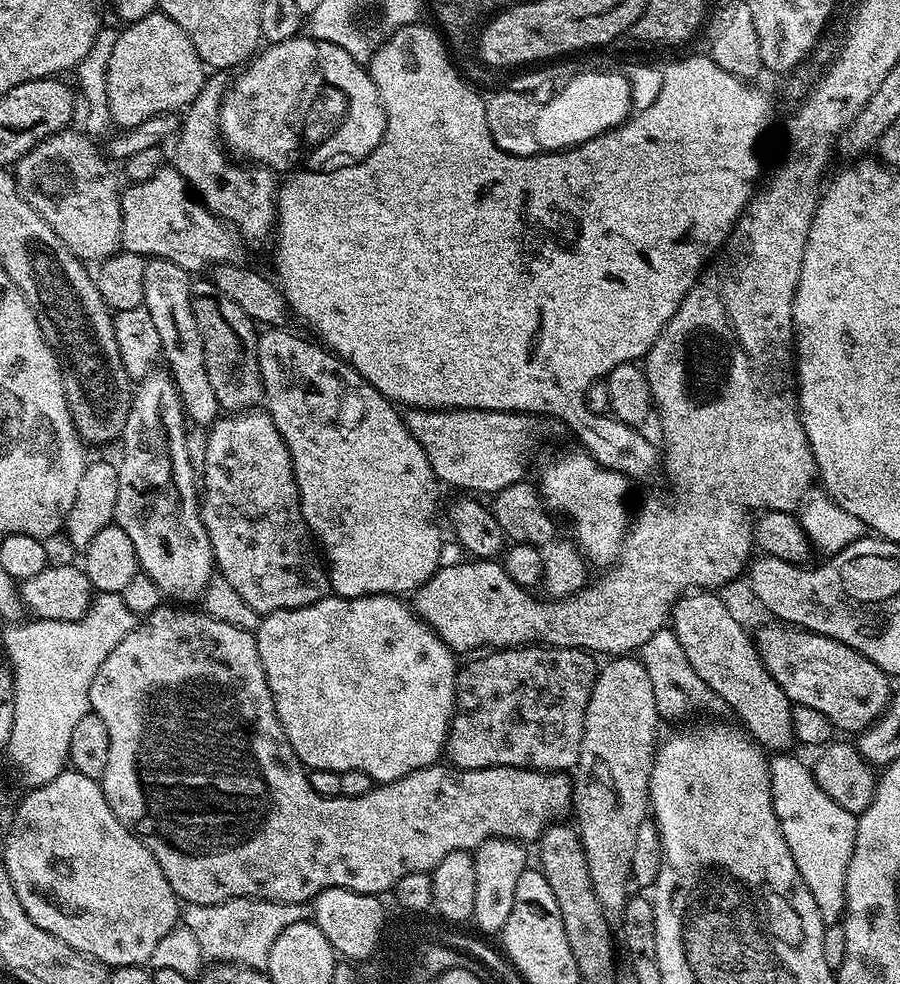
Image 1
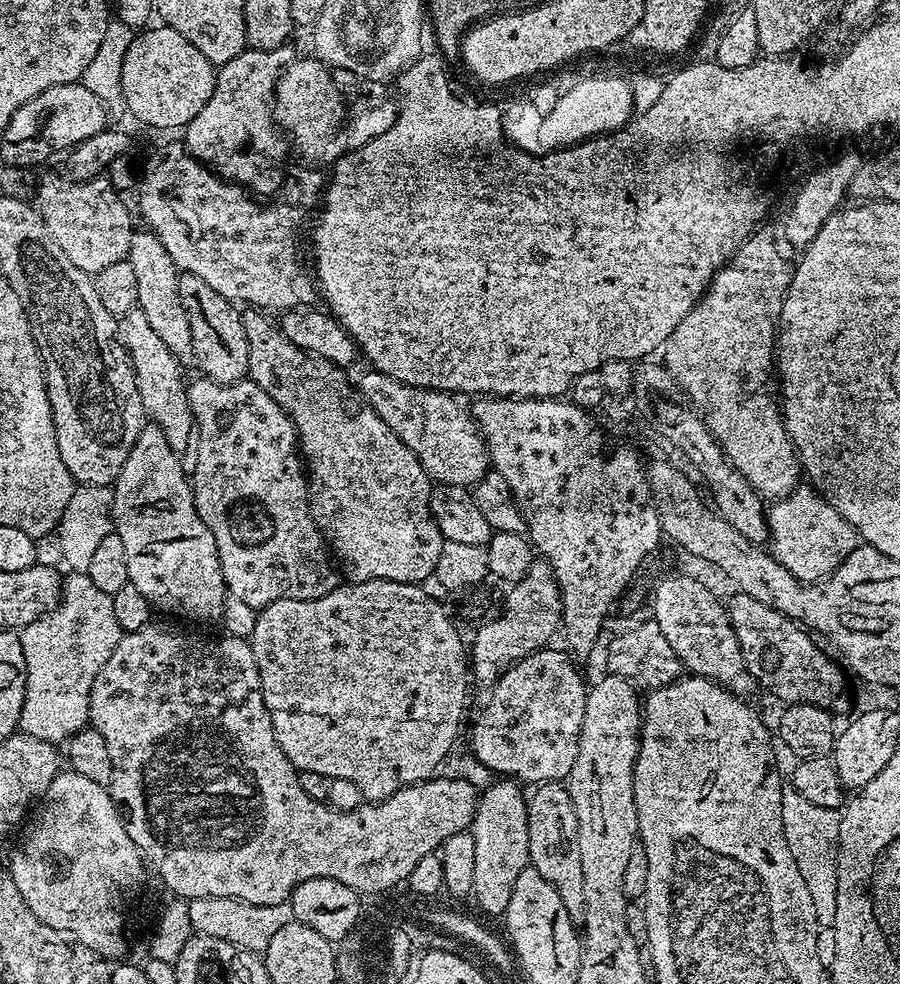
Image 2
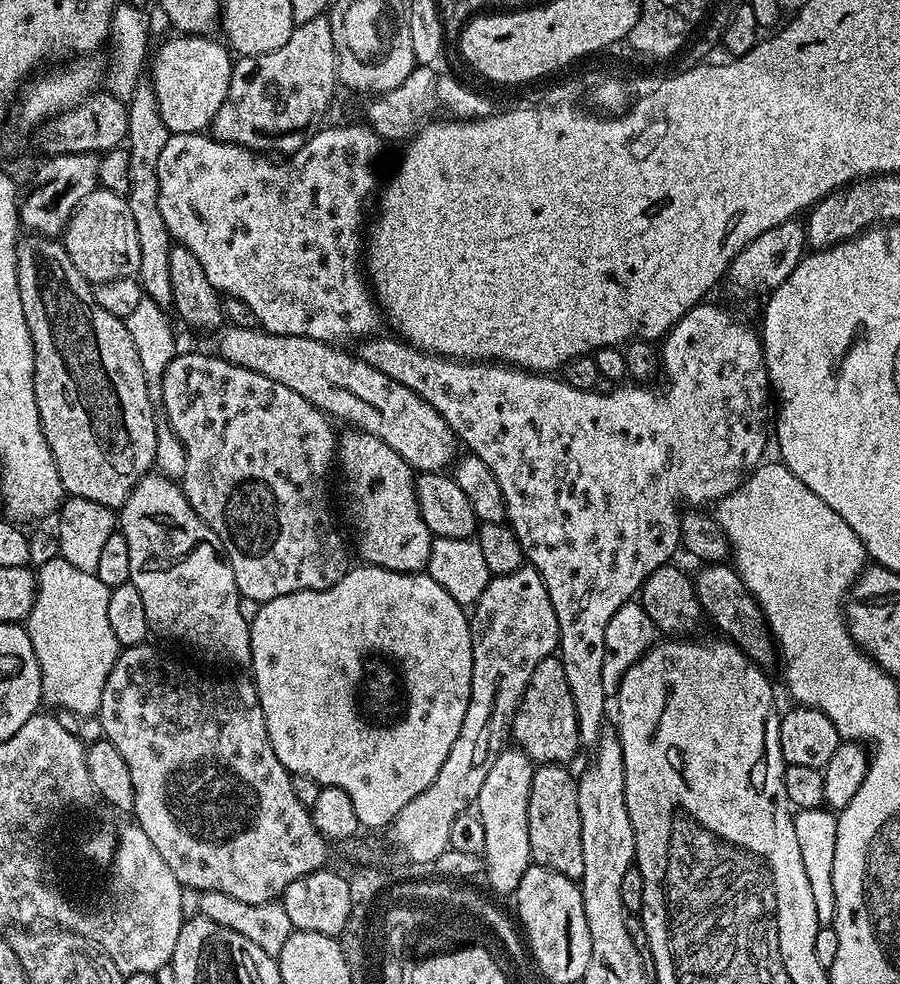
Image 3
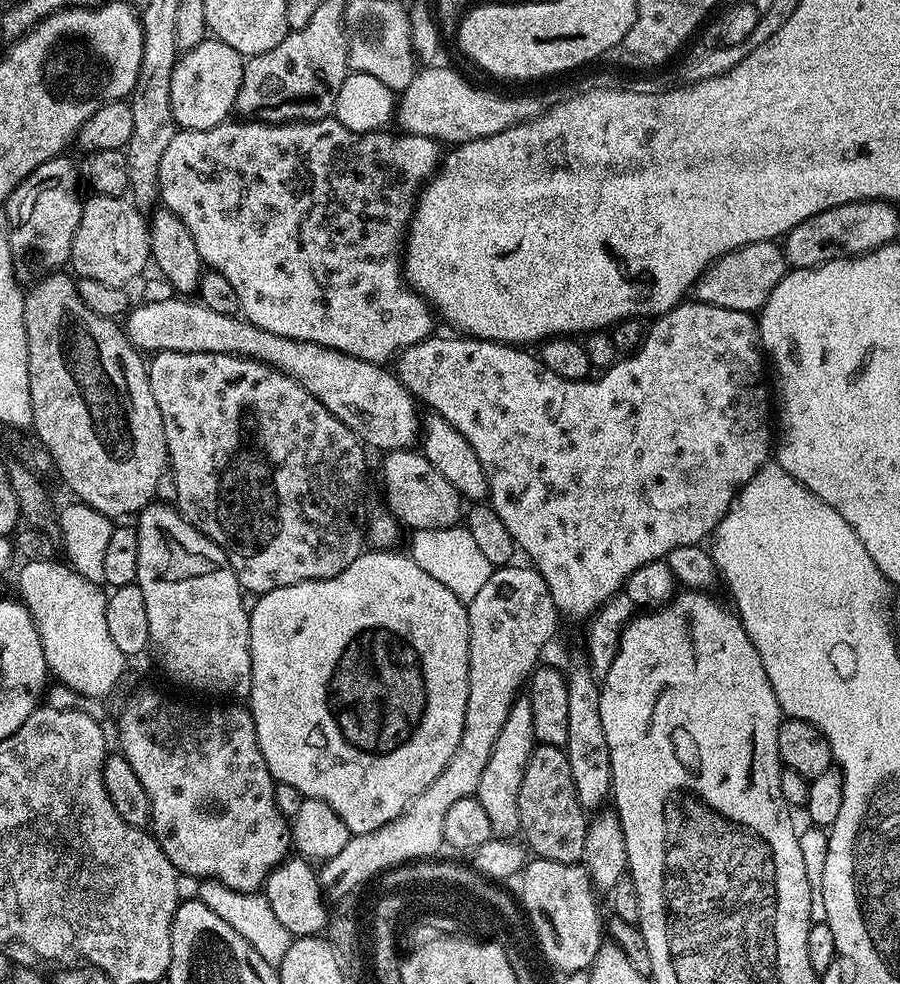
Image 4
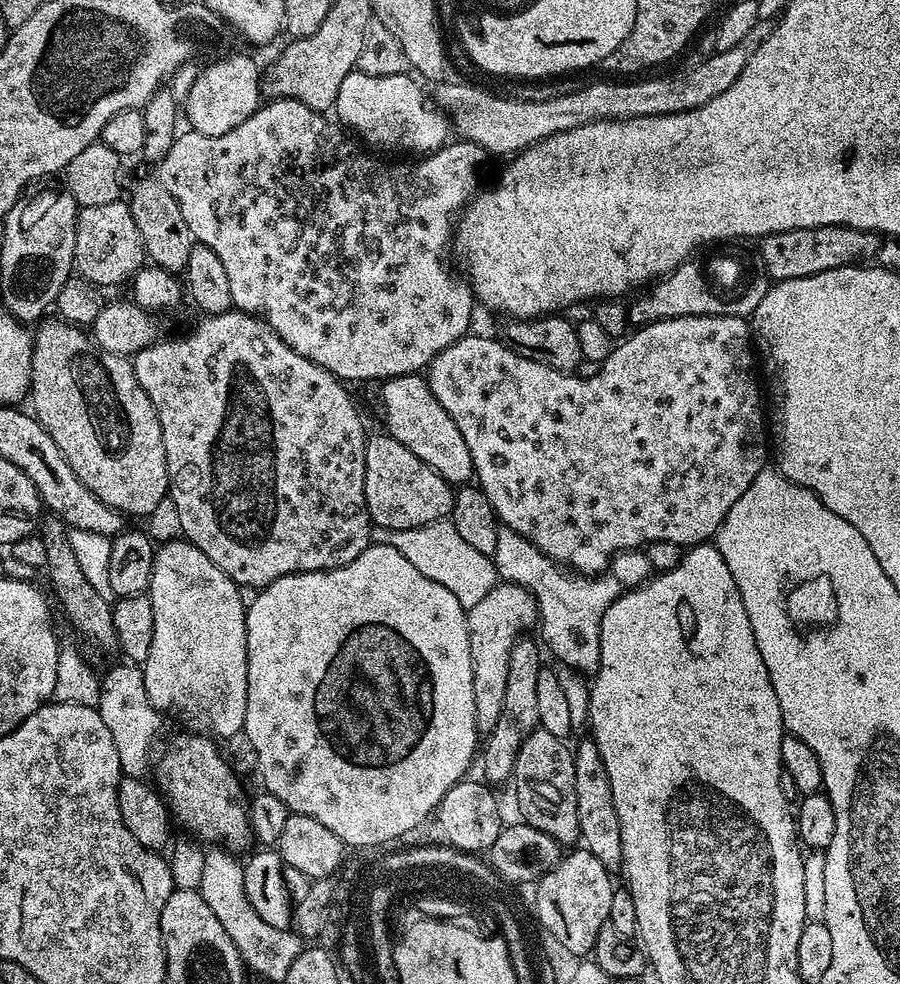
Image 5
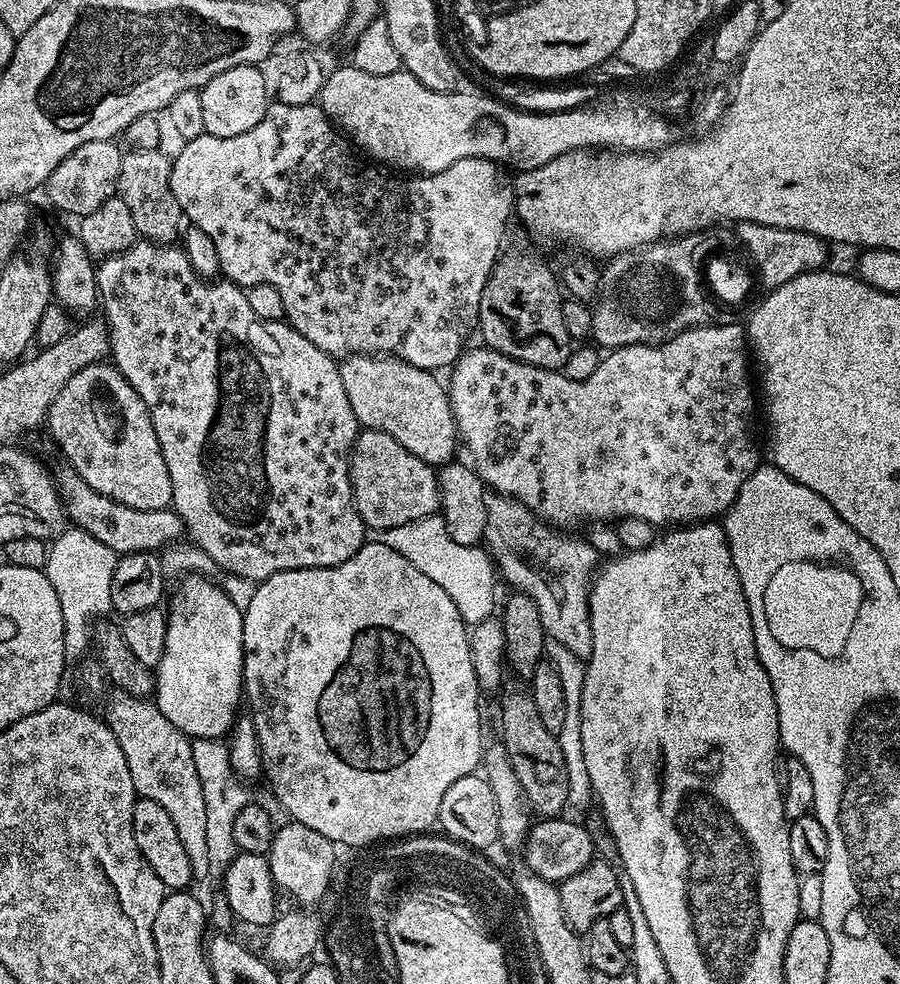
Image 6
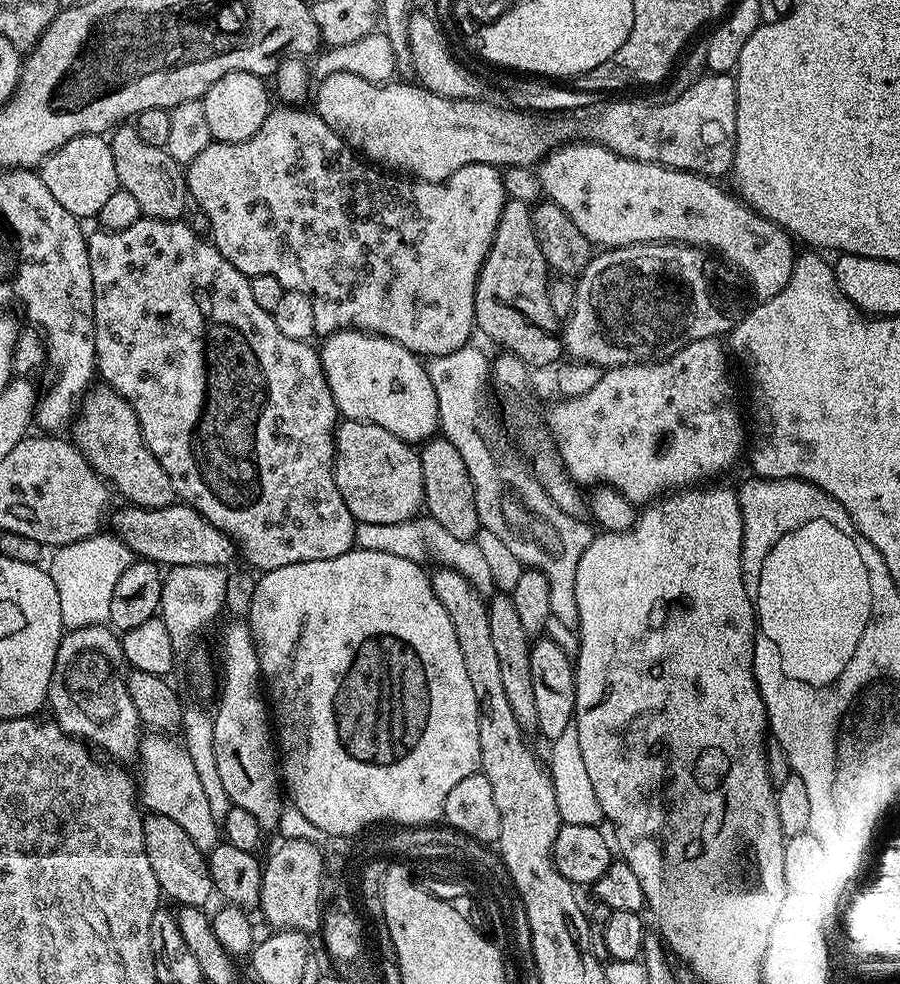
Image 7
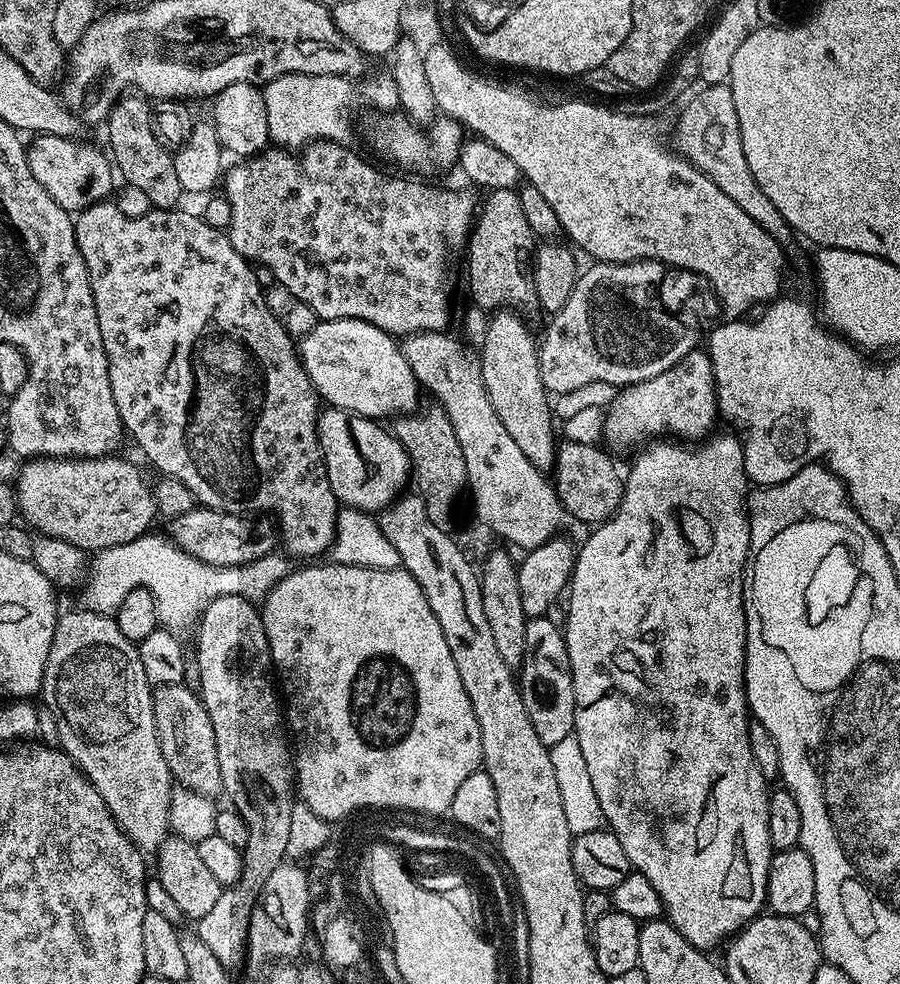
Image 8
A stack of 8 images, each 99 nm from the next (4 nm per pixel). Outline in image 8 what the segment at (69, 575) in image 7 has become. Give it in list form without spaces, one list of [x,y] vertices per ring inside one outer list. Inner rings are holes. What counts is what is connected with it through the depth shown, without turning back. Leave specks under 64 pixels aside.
[[[145,534],[125,544],[104,548],[91,557],[82,603],[85,609],[112,616],[130,590],[145,588],[154,598],[157,621],[169,630],[181,630],[195,625],[204,607],[216,596],[234,594],[253,602],[263,601],[269,590],[290,571],[289,561],[280,554],[263,556],[242,566],[215,568],[183,552],[167,535],[152,535]]]

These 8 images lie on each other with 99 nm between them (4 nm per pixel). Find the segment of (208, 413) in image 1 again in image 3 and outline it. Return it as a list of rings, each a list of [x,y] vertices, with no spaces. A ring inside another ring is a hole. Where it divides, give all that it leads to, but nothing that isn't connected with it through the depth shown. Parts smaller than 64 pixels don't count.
[[[141,78],[138,86],[134,86],[134,94],[126,102],[128,106],[128,134],[126,147],[130,154],[130,183],[126,199],[130,206],[130,214],[134,214],[134,230],[138,230],[138,279],[144,288],[144,295],[161,306],[172,304],[170,290],[170,250],[173,238],[168,232],[166,221],[162,218],[162,210],[158,210],[158,157],[162,154],[162,146],[166,146],[169,130],[166,122],[162,122],[156,98],[152,94],[152,85]]]

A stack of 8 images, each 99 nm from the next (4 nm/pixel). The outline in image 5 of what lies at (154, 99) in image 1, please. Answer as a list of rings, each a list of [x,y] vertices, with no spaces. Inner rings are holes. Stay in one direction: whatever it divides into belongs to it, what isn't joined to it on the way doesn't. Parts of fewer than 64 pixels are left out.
[[[224,56],[213,64],[204,64],[197,81],[190,86],[190,94],[182,108],[191,131],[207,136],[226,134],[234,126],[242,126],[262,104],[262,68],[248,56]]]

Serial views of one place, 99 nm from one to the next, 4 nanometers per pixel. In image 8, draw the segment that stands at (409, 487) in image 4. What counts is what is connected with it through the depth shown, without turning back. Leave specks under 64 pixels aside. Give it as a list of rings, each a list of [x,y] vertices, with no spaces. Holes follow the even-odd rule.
[[[331,406],[325,407],[316,419],[316,433],[320,439],[326,478],[330,478],[330,490],[334,490],[341,505],[373,514],[389,508],[410,484],[406,450],[391,431],[380,424],[383,423]]]

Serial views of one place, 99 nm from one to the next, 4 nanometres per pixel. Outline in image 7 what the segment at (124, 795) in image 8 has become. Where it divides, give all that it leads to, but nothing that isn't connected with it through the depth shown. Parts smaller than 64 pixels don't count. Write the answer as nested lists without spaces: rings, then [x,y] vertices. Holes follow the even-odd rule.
[[[88,625],[82,628],[71,629],[70,631],[67,631],[63,639],[60,640],[58,654],[55,655],[54,674],[51,675],[51,682],[48,687],[48,699],[46,701],[49,710],[51,708],[54,714],[54,722],[59,725],[63,732],[67,733],[68,736],[73,736],[76,739],[87,742],[91,747],[95,748],[95,746],[98,746],[108,755],[114,756],[118,759],[115,760],[118,762],[124,762],[120,760],[128,760],[130,758],[132,760],[137,755],[138,745],[142,737],[142,725],[140,723],[140,719],[138,718],[138,712],[134,707],[134,702],[132,702],[130,697],[127,681],[125,680],[127,673],[127,660],[125,658],[124,651],[121,648],[120,639],[109,627],[106,627],[105,625]]]

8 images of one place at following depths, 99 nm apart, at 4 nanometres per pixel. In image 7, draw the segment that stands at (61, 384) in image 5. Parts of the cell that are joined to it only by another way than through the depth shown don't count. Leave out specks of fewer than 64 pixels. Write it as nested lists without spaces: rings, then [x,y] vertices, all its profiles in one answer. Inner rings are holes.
[[[93,386],[88,389],[71,425],[70,436],[78,451],[88,460],[88,465],[117,493],[120,491],[129,505],[165,508],[177,499],[170,474],[162,470],[158,458],[154,458],[146,446],[138,414],[134,414],[130,402],[126,402],[126,398],[119,396],[113,388]]]

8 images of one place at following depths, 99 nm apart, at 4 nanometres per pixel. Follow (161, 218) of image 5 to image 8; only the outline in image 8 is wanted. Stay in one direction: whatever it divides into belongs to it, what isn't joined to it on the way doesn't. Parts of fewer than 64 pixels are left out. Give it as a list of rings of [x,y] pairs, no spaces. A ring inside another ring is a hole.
[[[124,94],[117,99],[115,106],[108,111],[108,144],[110,159],[115,171],[120,172],[123,183],[138,186],[150,198],[153,209],[176,208],[179,205],[182,189],[178,174],[174,174],[174,155],[154,138],[152,126],[152,104],[143,95]]]

